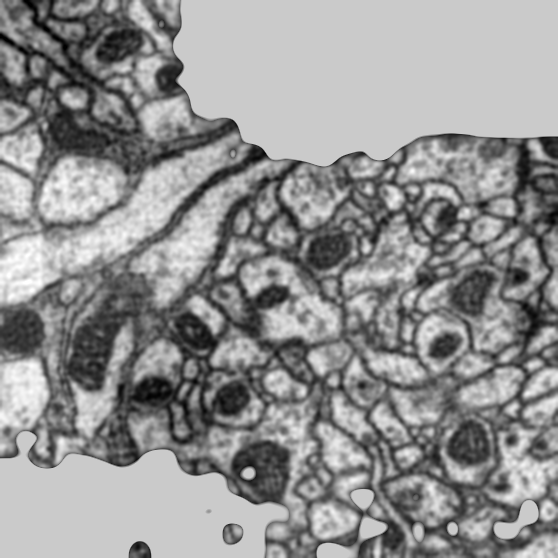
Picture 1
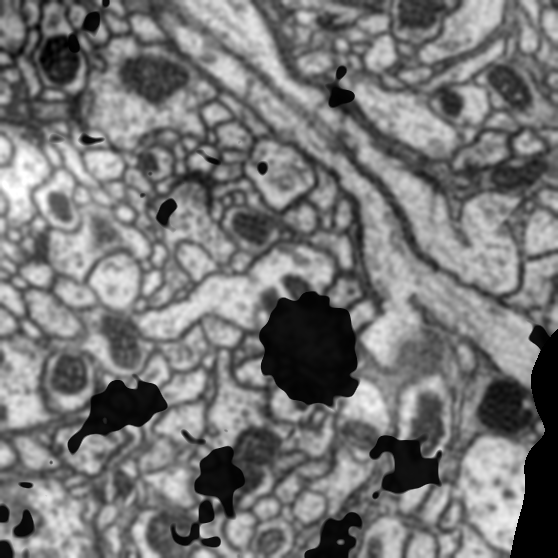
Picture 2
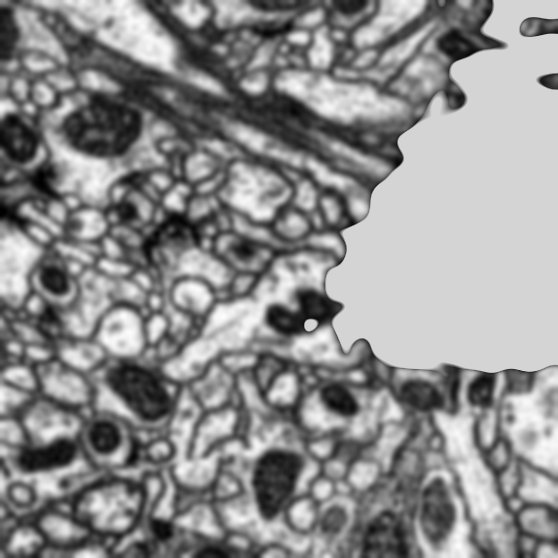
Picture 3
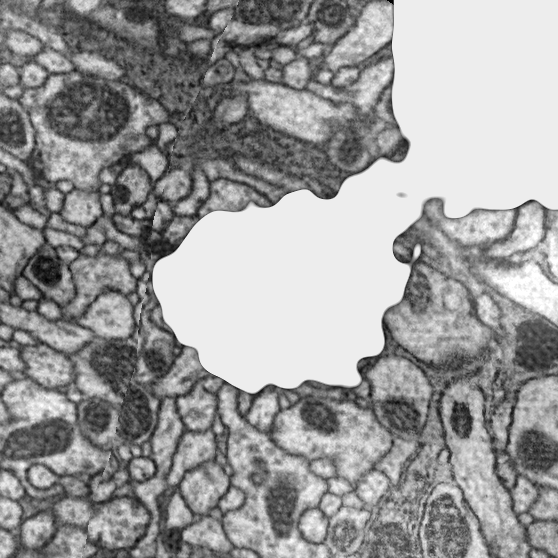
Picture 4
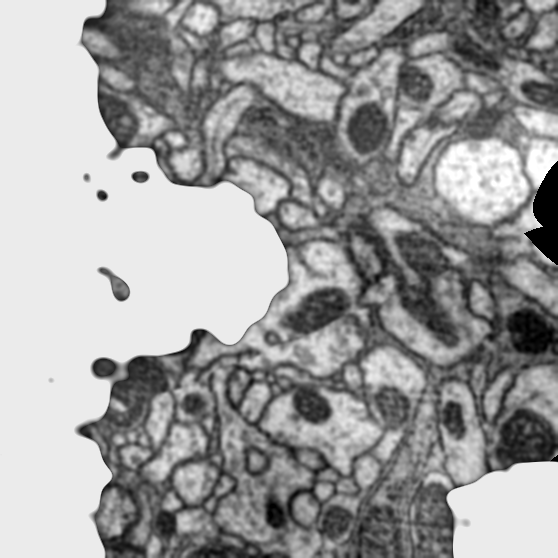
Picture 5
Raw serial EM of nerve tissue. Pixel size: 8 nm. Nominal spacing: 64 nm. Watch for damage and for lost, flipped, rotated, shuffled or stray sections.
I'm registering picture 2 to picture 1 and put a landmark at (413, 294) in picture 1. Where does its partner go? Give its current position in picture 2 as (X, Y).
(158, 247)

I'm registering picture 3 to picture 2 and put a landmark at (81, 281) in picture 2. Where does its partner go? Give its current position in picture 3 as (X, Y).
(92, 345)

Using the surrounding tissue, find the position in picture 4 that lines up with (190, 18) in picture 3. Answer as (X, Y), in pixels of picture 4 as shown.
(181, 3)

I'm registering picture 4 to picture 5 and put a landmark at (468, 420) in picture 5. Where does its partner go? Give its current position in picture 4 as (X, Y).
(476, 431)

